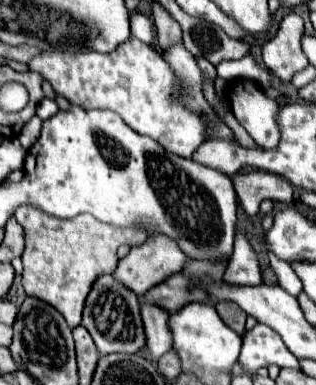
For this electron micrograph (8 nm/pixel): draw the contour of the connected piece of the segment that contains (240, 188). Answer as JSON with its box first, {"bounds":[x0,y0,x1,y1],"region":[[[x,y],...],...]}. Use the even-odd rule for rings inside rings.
{"bounds":[229,170,293,217],"region":[[[253,170],[247,174],[237,172],[229,178],[231,182],[235,182],[237,198],[251,217],[259,213],[259,205],[264,200],[293,200],[291,184],[281,176]]]}

